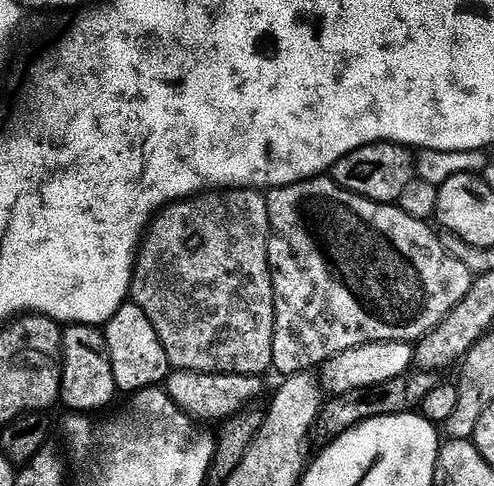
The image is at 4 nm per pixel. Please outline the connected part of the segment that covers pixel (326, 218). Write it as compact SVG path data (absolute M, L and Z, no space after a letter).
M317 176L315 178L308 178L305 182L296 182L293 186L281 186L267 195L268 200L268 229L270 237L268 239L268 268L272 271L272 287L274 288L274 312L276 313L276 331L274 332L274 344L272 345L272 370L275 373L280 373L280 376L291 376L293 374L303 374L305 372L312 372L323 367L324 363L329 362L334 356L338 356L347 350L353 350L359 346L366 344L374 344L375 342L410 342L417 343L421 338L425 338L429 332L439 324L440 321L446 317L448 313L457 306L459 302L466 296L466 292L470 292L474 275L470 268L466 268L466 264L462 264L462 260L454 260L454 256L444 253L444 243L441 235L435 229L431 230L431 225L422 220L414 220L414 216L406 216L406 212L402 212L399 205L396 204L381 204L374 200L366 200L362 196L358 196L354 192L346 192L342 187L337 186L328 176Z

